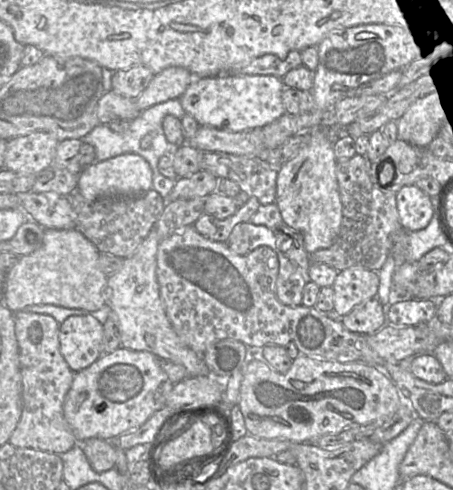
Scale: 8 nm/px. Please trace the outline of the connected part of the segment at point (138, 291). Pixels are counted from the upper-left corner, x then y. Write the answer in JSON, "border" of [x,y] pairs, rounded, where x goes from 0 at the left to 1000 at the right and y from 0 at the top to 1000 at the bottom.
{"border":[[[338,465],[302,510],[274,529],[267,549],[236,569],[236,631],[260,649],[267,706],[294,716],[322,716],[397,743],[411,751],[417,769],[466,765],[446,727],[400,694],[366,641],[344,563],[351,494]]]}

